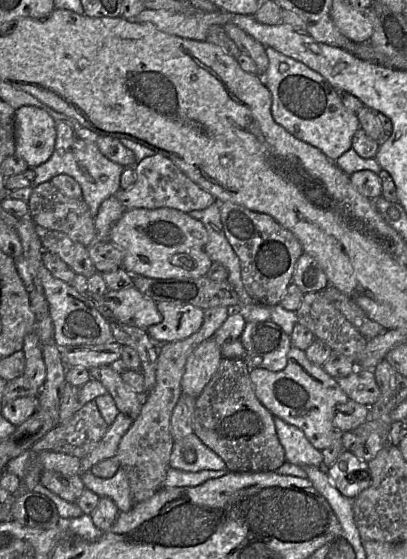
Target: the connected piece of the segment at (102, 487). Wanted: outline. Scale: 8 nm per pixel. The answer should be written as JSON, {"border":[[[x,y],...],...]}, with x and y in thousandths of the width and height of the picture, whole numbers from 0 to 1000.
{"border":[[[300,835],[270,855],[238,853],[216,843],[199,848],[206,871],[236,882],[243,889],[265,889],[280,896],[292,916],[312,916],[329,905],[317,855]]]}

